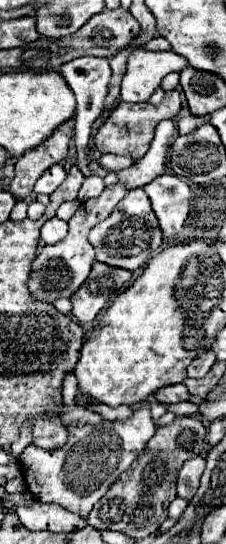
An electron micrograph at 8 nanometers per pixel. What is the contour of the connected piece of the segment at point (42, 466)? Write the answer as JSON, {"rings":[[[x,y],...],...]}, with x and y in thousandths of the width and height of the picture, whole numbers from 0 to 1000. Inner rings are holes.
{"rings":[[[664,750],[593,754],[593,765],[549,776],[451,776],[425,783],[319,783],[310,805],[274,824],[186,827],[168,820],[124,820],[80,838],[106,860],[106,882],[124,901],[177,923],[248,923],[292,938],[389,949],[407,930],[478,904],[478,897],[531,879],[549,864],[602,846],[602,835],[655,816],[690,798]]]}

